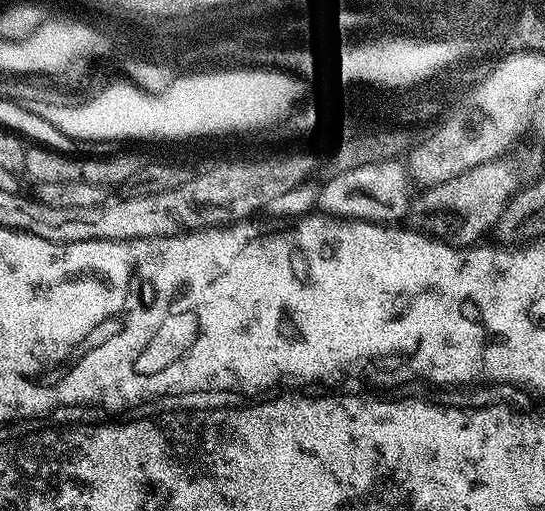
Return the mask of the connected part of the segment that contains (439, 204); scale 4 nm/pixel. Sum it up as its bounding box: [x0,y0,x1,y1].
[427,160,522,246]

